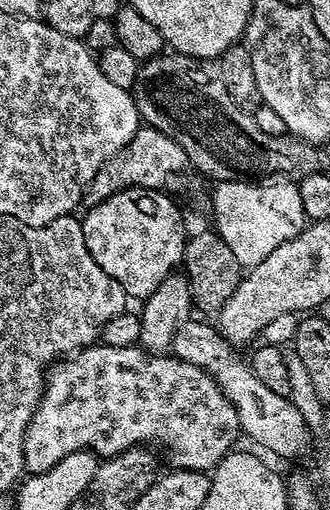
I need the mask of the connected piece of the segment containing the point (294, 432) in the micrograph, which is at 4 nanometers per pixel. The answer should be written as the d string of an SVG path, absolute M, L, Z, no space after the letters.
M198 319L183 322L175 336L173 353L185 363L193 363L214 377L237 411L244 438L256 441L261 448L268 449L279 457L299 457L310 447L313 434L305 419L301 419L297 407L293 407L290 397L282 397L269 391L269 387L265 387L265 383L261 383L257 375L253 375L250 364L235 354L238 353L236 348L228 344L214 324L206 325Z

